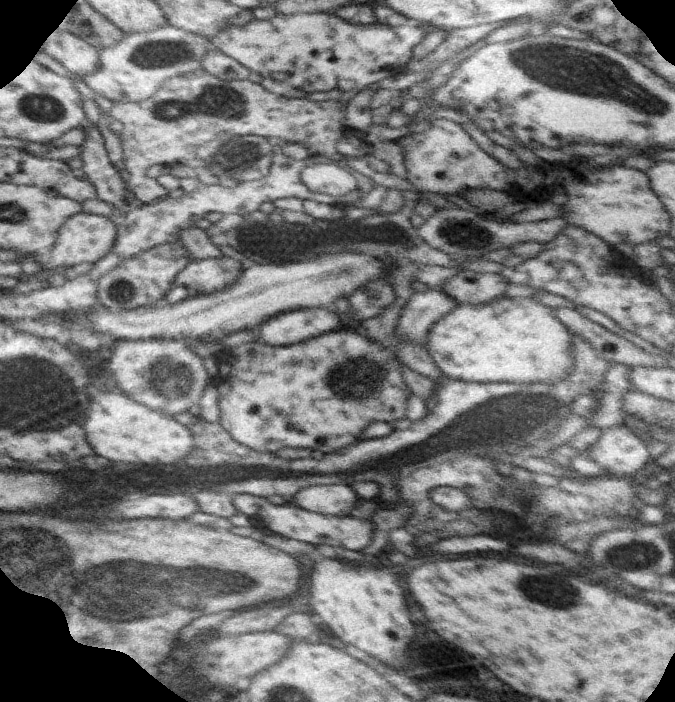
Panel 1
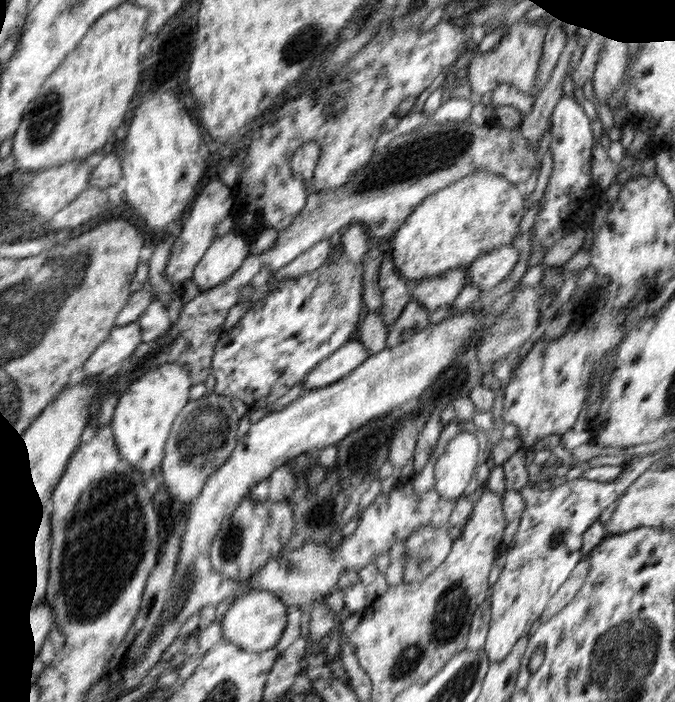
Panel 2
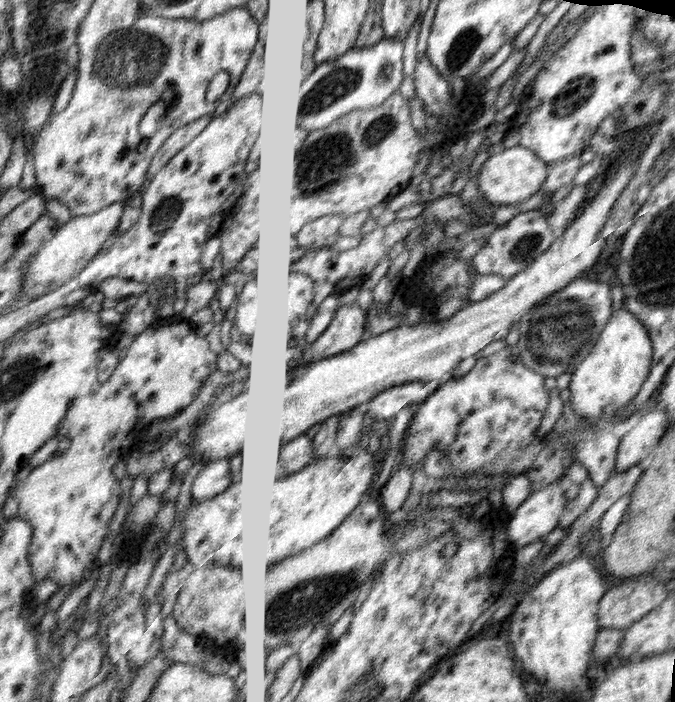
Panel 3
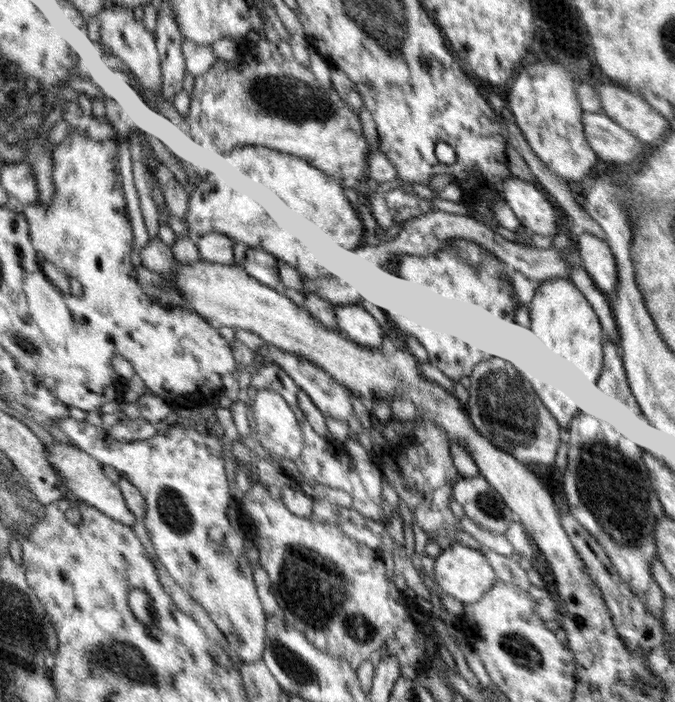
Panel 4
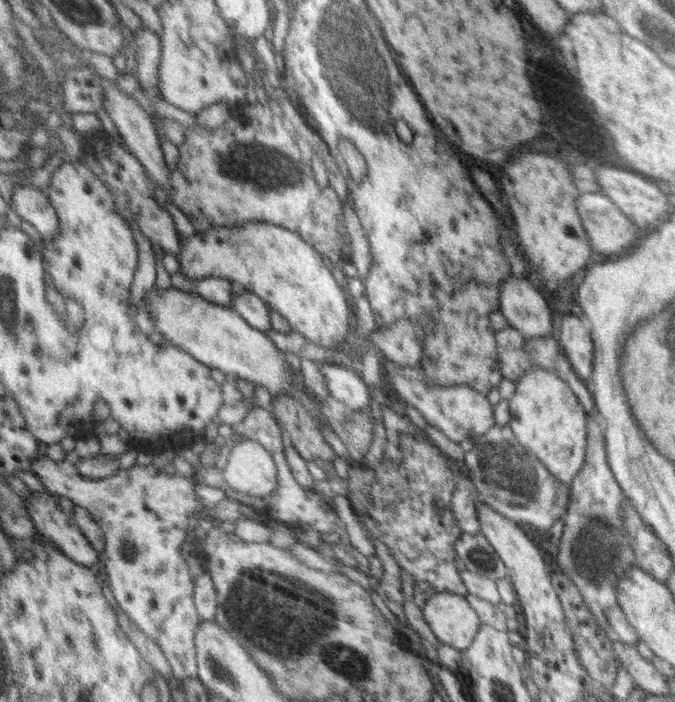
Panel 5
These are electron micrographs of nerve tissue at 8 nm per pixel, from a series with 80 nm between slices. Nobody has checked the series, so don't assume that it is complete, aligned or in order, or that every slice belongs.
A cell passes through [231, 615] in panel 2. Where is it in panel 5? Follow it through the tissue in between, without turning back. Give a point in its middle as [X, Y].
[449, 617]

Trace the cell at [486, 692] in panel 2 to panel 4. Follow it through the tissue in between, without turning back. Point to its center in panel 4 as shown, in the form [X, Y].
[263, 691]

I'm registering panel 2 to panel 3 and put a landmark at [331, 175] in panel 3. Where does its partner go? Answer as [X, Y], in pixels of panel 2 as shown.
[435, 611]

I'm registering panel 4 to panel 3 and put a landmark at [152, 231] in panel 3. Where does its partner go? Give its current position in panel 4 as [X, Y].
[159, 492]

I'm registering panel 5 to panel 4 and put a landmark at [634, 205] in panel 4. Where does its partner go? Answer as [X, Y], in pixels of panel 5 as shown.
[625, 289]

